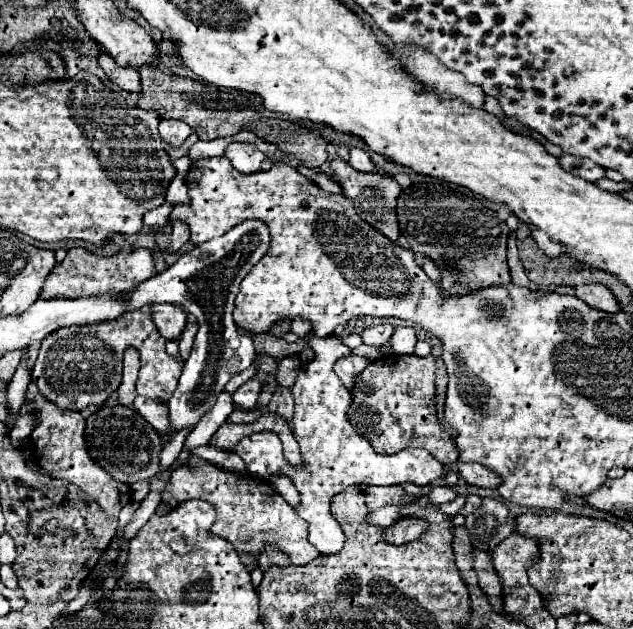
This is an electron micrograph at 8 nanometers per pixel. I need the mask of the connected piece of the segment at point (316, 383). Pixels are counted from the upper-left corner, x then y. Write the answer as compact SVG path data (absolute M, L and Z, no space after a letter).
M309 336L307 342L315 352L315 360L301 366L299 376L297 376L295 384L291 386L291 392L293 392L293 398L295 398L295 414L293 414L291 428L293 428L295 440L301 446L301 456L305 460L305 466L303 468L293 468L281 458L281 442L279 442L279 436L275 432L257 432L257 434L251 434L251 436L243 438L239 442L239 456L245 460L247 470L251 474L257 474L261 478L269 478L271 474L285 474L295 482L295 486L301 494L301 502L295 510L309 522L309 542L319 550L320 554L331 555L339 552L341 546L345 544L345 534L341 534L339 522L331 520L329 502L335 494L339 494L349 486L389 486L389 484L397 484L397 478L399 478L399 484L411 482L411 484L417 484L417 486L427 486L427 482L437 480L437 460L425 448L403 450L403 452L397 452L393 456L377 454L373 450L371 442L351 426L347 412L351 408L353 398L351 398L351 392L343 386L343 382L333 372L335 362L343 356L349 356L351 348L347 344L343 344L343 340L339 336L325 336L325 338Z

